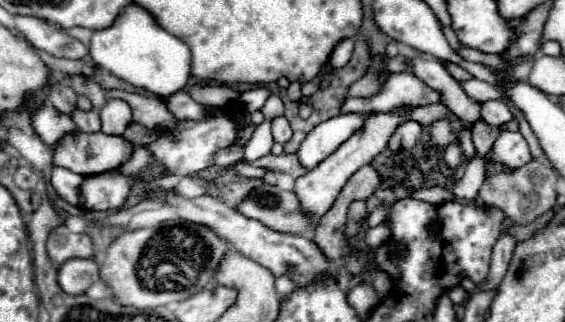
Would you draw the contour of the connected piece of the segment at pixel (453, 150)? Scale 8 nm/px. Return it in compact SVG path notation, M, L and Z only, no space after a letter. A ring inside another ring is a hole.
M454 142L450 146L446 146L446 150L440 150L438 154L444 154L444 162L450 166L450 168L456 168L462 160L466 160L466 156L462 154L460 146Z

